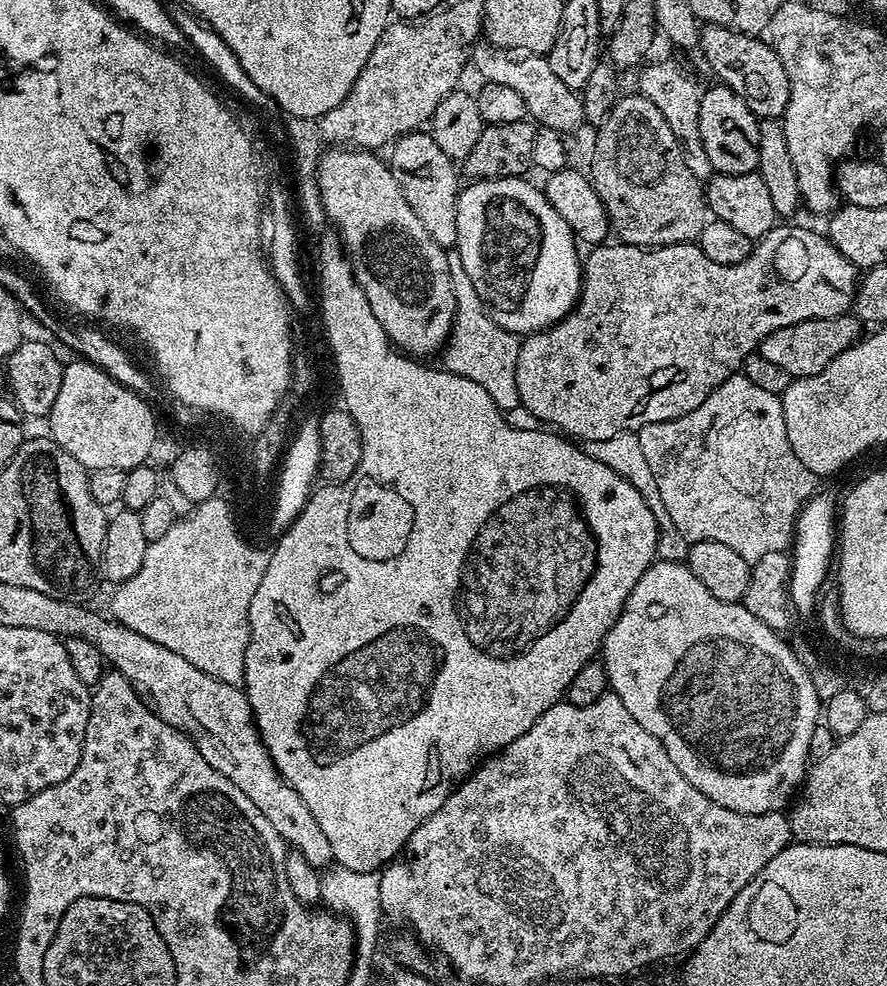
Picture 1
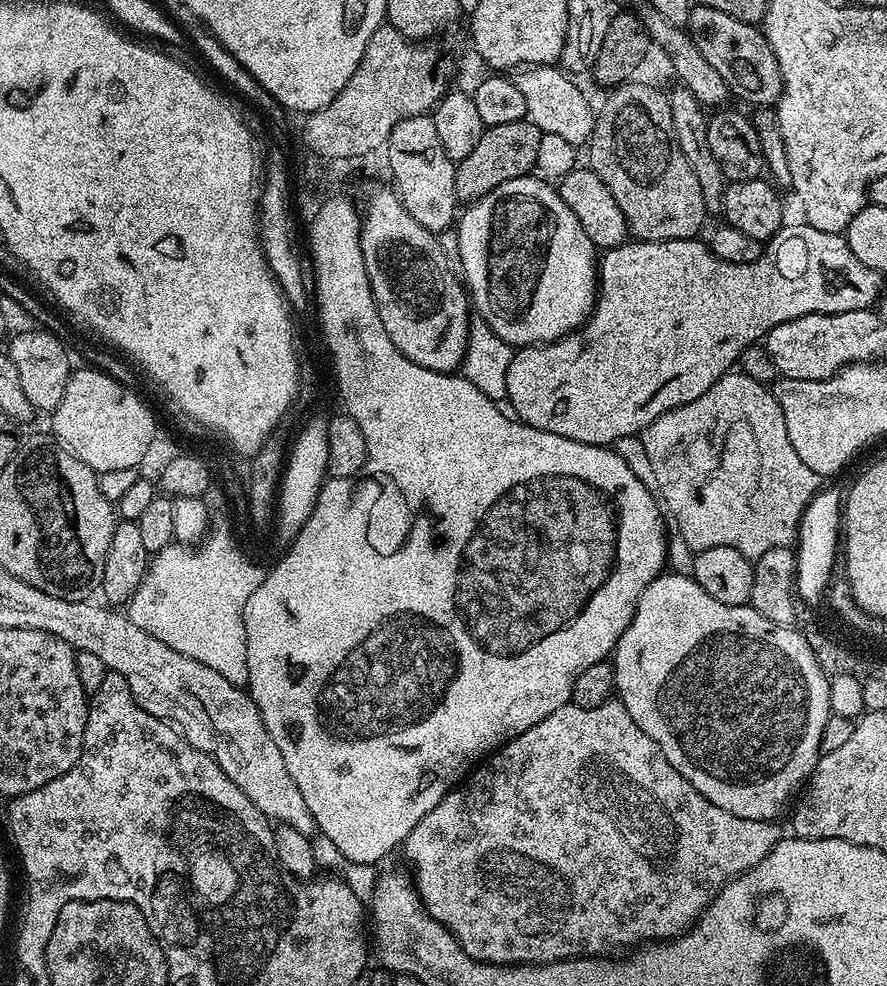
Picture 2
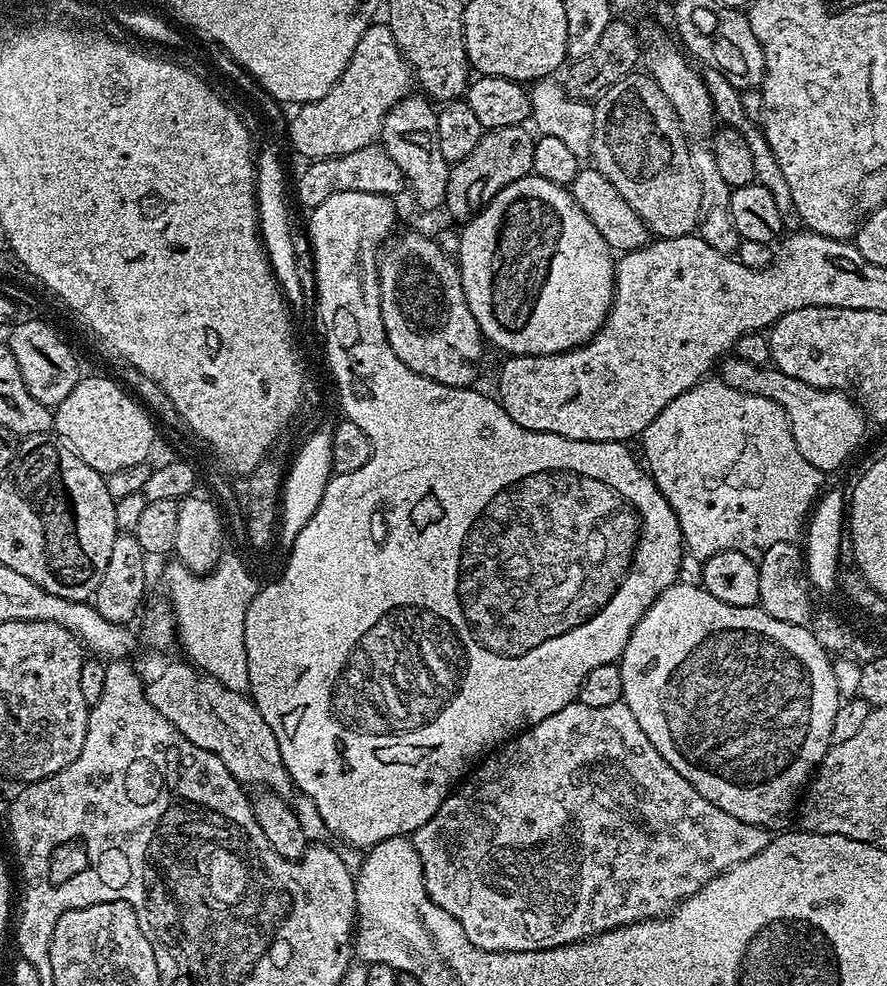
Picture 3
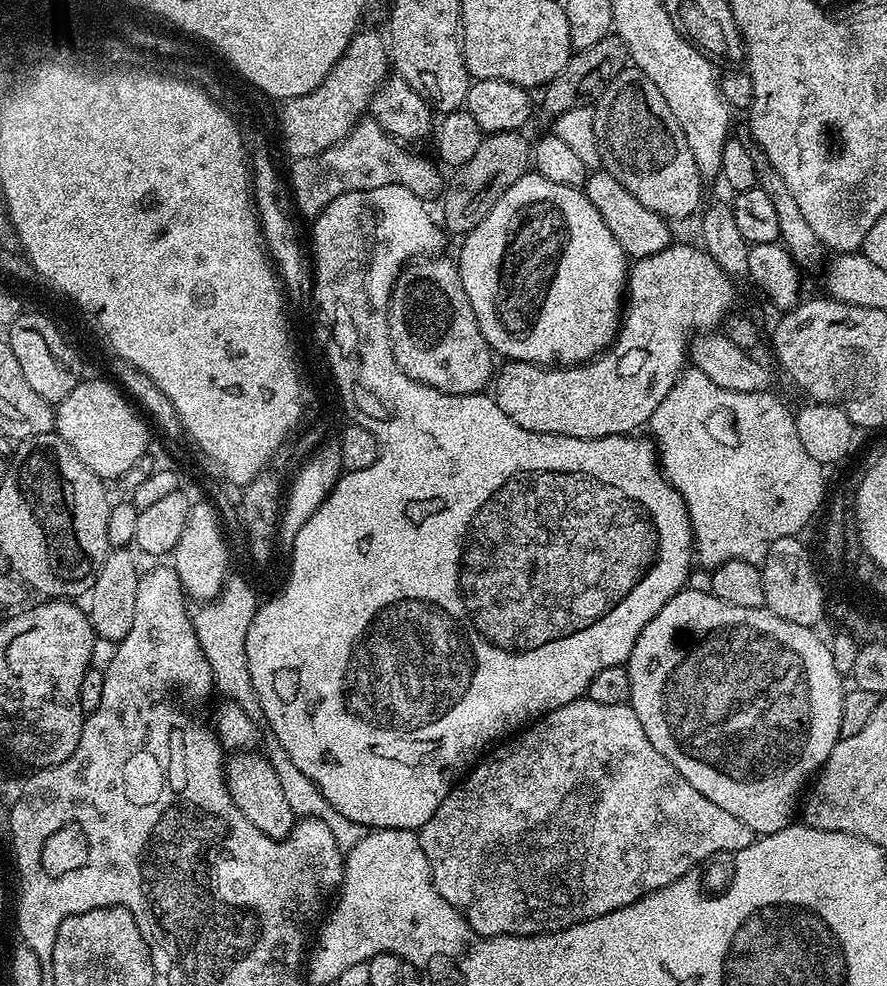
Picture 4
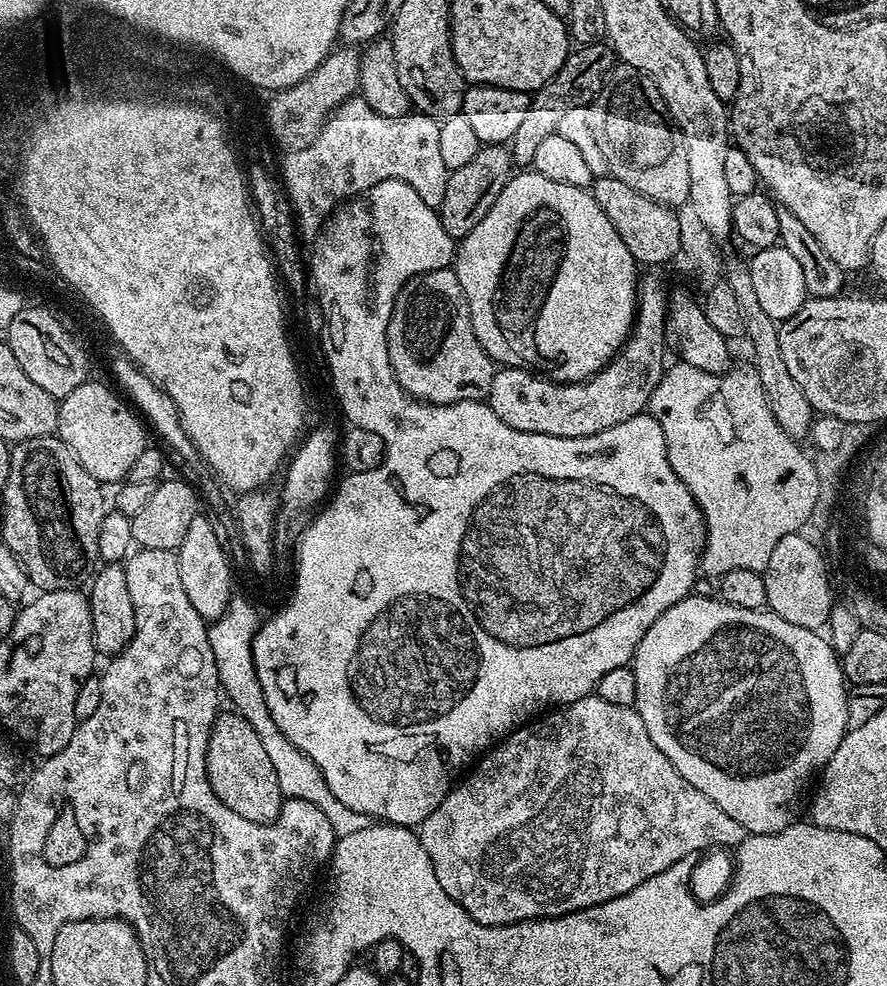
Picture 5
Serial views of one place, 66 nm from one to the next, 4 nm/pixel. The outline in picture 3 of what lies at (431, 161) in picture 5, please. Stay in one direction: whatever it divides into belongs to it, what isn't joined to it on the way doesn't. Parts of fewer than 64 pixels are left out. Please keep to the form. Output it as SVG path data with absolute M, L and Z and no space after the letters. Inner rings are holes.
M383 146L354 150L354 154L332 156L329 160L313 160L299 173L295 183L299 187L295 195L301 199L303 207L308 210L316 208L318 202L326 202L330 194L342 190L355 192L375 190L383 196L395 197L396 192L405 191L406 188L406 181L398 162L390 158L390 154Z

